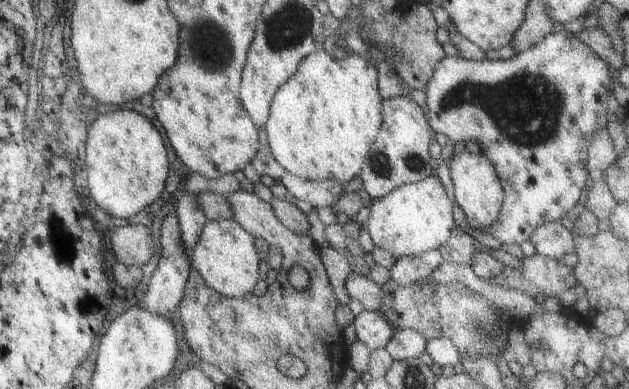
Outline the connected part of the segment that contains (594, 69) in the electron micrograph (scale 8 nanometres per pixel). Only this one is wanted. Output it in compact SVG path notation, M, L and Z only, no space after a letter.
M558 28L557 31L550 33L546 38L543 38L538 44L531 46L528 50L521 53L515 53L509 60L464 60L459 56L446 56L437 60L437 63L433 66L429 79L425 84L425 110L427 110L427 125L430 130L436 134L443 134L445 139L449 139L452 143L458 141L464 142L475 141L481 149L481 153L485 156L486 160L491 162L495 175L501 184L504 198L502 204L495 218L494 223L489 224L486 229L475 229L481 234L487 234L487 236L493 237L500 245L515 244L521 245L529 239L529 236L538 228L541 224L549 223L552 221L561 221L567 215L567 212L575 206L579 201L579 195L583 190L585 179L588 176L586 170L586 151L588 148L591 134L597 129L602 129L606 126L606 109L607 103L607 91L612 90L611 73L612 70L608 64L601 60L596 54L594 54L587 45L580 42L576 38L567 38L569 33L565 32L562 28Z

